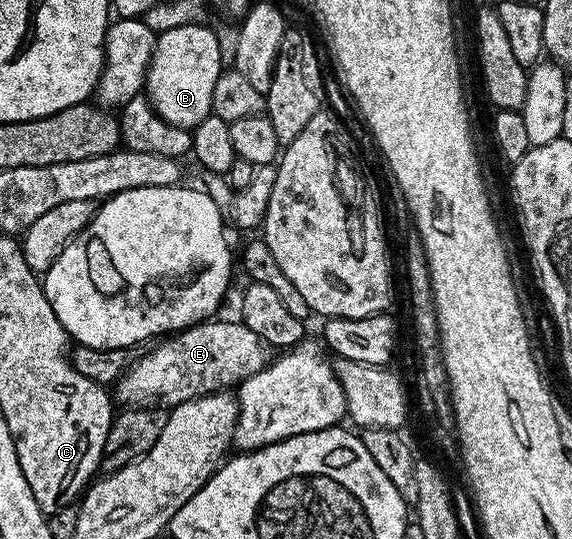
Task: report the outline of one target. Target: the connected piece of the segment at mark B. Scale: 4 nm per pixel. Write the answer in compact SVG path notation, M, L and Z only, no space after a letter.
M205 23L176 26L167 32L157 33L154 41L154 53L146 71L146 86L144 95L150 104L172 126L194 129L197 124L204 122L204 118L211 115L212 89L216 87L216 78L220 78L222 68L220 64L220 42L214 28L205 28Z

